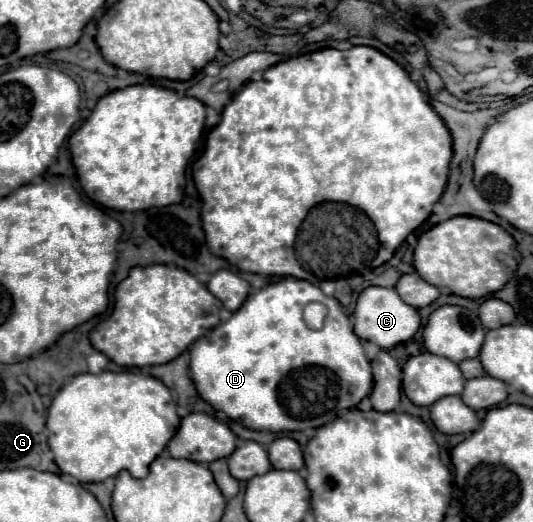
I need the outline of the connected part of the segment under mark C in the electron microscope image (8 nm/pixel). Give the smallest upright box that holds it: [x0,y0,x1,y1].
[354,286,420,350]

